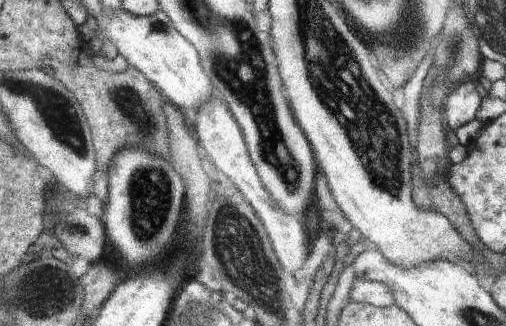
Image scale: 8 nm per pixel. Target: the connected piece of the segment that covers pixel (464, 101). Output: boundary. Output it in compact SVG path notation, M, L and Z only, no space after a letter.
M471 80L454 85L444 99L445 124L456 130L474 120L482 98Z

